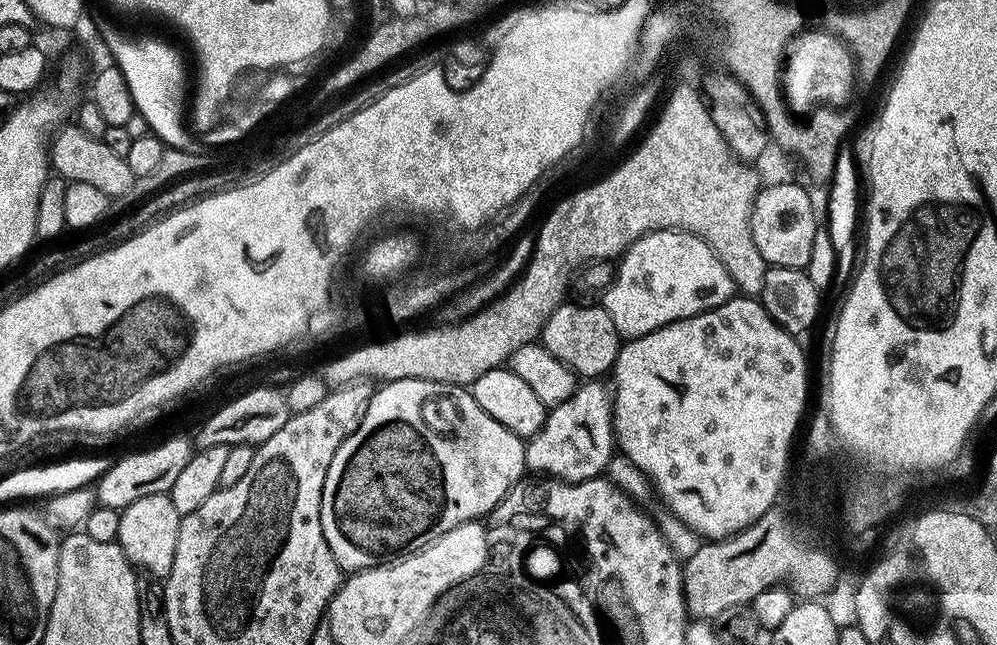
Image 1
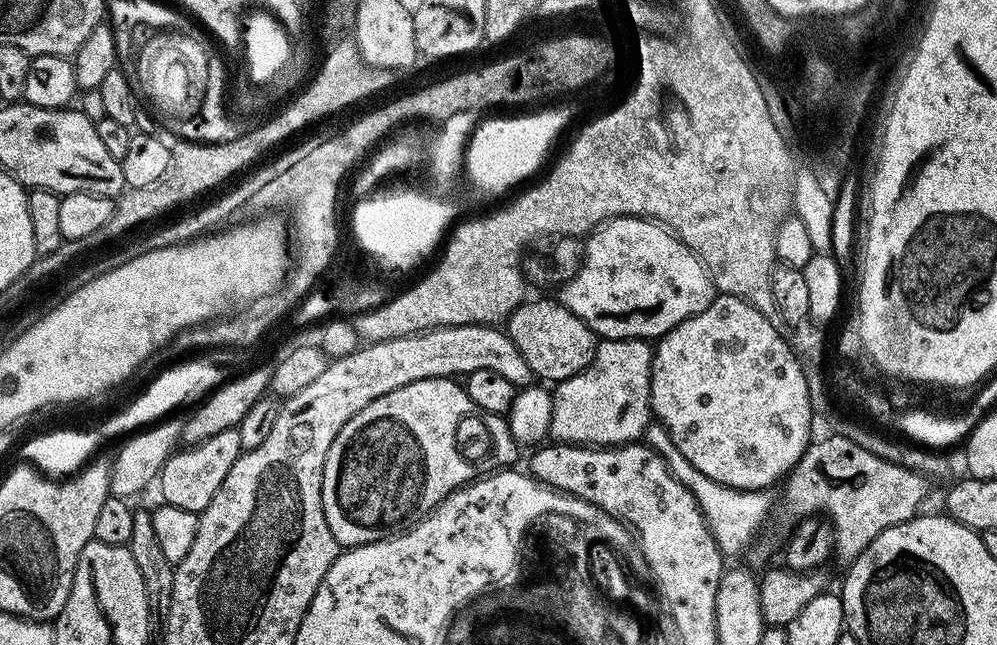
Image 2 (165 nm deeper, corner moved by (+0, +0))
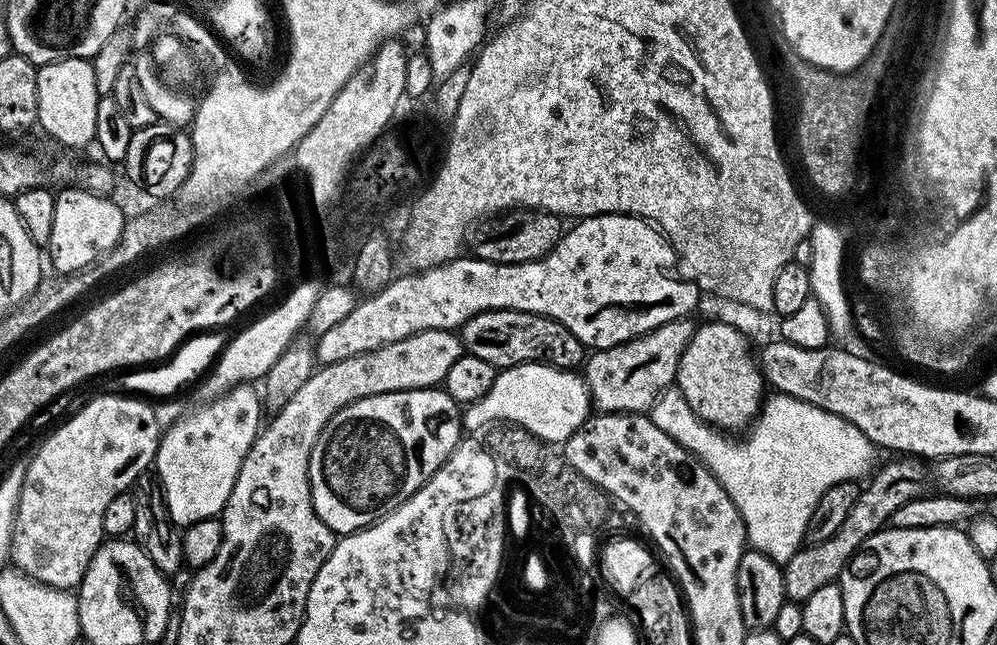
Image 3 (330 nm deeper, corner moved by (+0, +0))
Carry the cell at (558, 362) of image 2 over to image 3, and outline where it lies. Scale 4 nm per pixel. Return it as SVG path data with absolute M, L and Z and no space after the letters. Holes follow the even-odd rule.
M486 310L482 314L474 314L465 324L461 324L458 329L458 335L463 351L474 358L482 358L485 362L490 362L498 370L513 368L519 364L545 364L555 368L567 368L576 370L585 363L586 349L562 322L551 320L545 316L535 316L532 312L519 312L518 310Z

